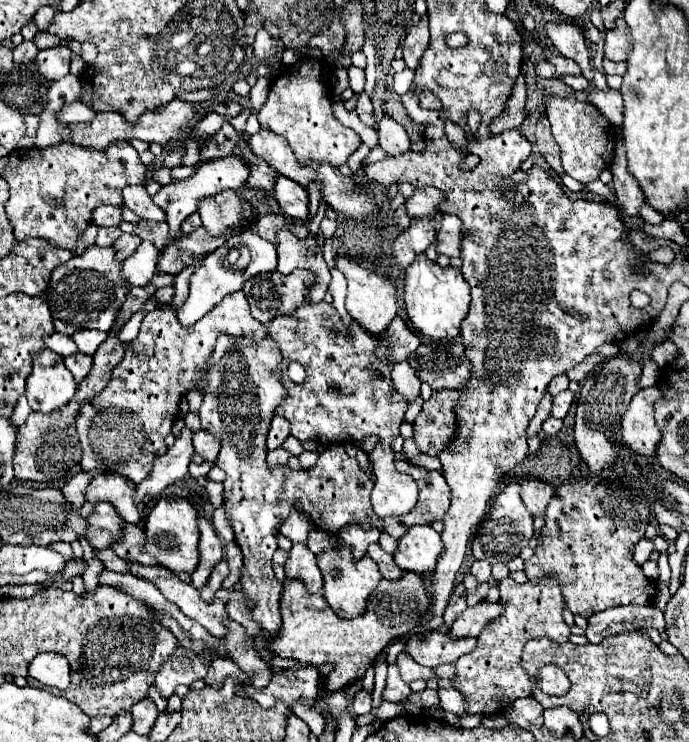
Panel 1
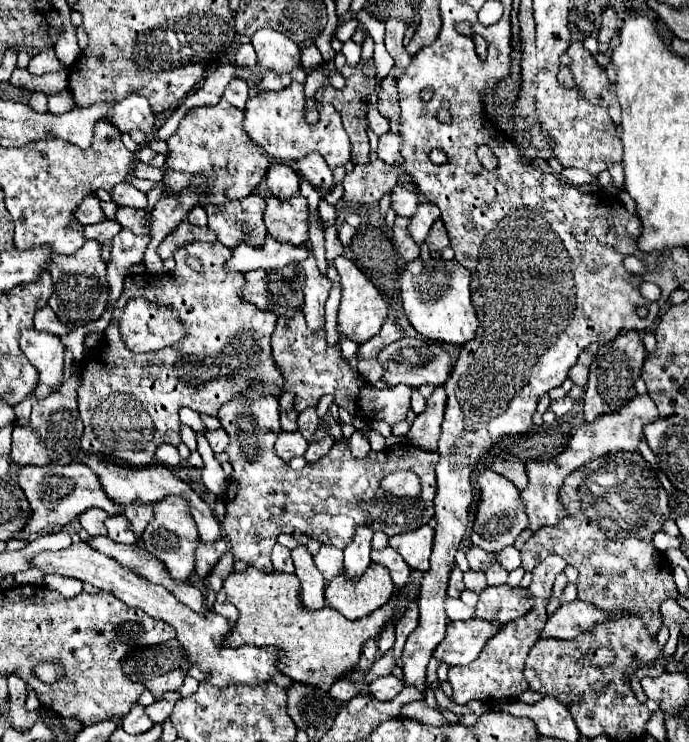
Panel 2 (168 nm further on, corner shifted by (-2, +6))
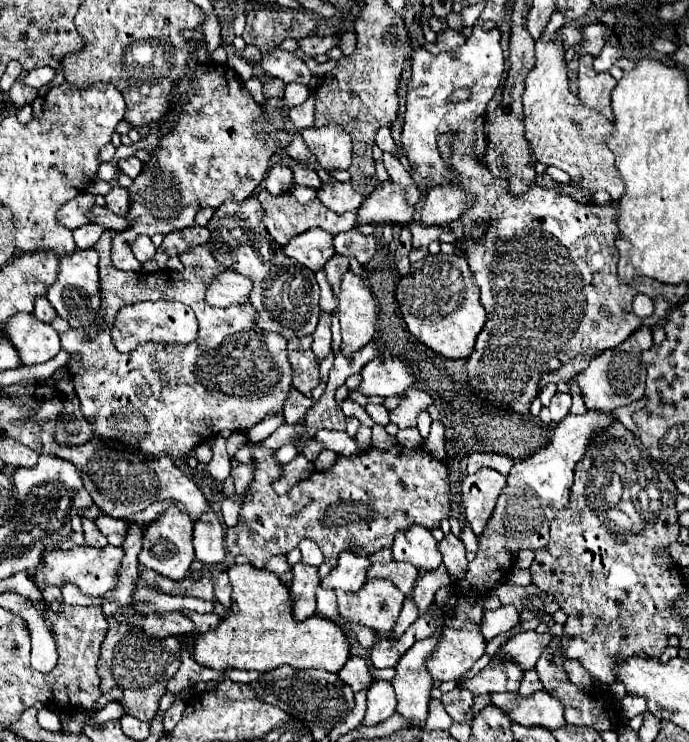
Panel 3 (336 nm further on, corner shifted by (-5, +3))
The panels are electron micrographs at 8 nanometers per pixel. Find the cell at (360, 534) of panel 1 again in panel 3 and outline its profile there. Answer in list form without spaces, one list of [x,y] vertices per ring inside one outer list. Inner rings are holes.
[[[342,550],[338,558],[338,566],[322,578],[322,588],[342,588],[346,592],[358,592],[358,588],[366,582],[366,572],[370,568],[370,556],[356,554],[352,550]]]

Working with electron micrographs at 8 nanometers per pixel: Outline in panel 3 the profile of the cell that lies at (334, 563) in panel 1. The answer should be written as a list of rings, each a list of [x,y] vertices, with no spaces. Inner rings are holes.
[[[388,578],[366,580],[358,592],[336,590],[336,598],[346,620],[364,624],[382,636],[392,636],[404,602],[404,594]]]

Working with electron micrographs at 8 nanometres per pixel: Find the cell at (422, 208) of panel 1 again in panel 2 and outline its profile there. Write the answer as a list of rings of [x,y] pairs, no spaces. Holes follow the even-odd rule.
[[[397,183],[391,191],[391,207],[401,217],[411,217],[417,211],[419,195],[415,191],[415,185],[411,183]]]

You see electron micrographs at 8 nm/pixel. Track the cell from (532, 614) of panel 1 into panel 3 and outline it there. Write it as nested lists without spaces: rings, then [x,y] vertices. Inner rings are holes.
[[[496,652],[490,664],[484,670],[480,670],[474,678],[464,680],[460,688],[470,690],[474,696],[492,694],[492,692],[518,692],[522,676],[524,670],[520,668],[518,662],[510,658],[502,658]]]

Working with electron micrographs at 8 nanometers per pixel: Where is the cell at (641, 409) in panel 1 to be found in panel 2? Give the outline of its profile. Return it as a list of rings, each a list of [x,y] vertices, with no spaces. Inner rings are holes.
[[[637,395],[625,407],[621,407],[613,413],[601,415],[591,423],[581,421],[579,425],[573,425],[571,431],[569,431],[569,441],[567,441],[565,449],[557,457],[553,457],[551,461],[527,461],[525,469],[527,469],[529,483],[521,491],[523,507],[525,507],[525,513],[527,513],[527,519],[529,519],[527,529],[531,529],[535,533],[541,527],[555,525],[561,517],[565,517],[565,509],[559,503],[559,487],[563,485],[563,479],[569,473],[573,473],[575,469],[579,469],[583,463],[587,463],[591,459],[597,459],[605,453],[611,453],[611,451],[637,451],[637,445],[643,437],[643,425],[647,425],[655,419],[657,419],[655,403],[647,395]]]

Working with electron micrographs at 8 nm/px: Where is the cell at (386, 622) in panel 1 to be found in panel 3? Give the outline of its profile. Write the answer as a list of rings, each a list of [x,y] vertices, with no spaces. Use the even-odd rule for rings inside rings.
[[[250,564],[244,566],[230,566],[228,576],[232,582],[232,602],[238,606],[238,610],[230,608],[230,616],[222,620],[222,624],[198,636],[194,640],[194,658],[202,666],[210,666],[216,670],[226,670],[226,668],[242,668],[242,670],[256,670],[256,672],[270,672],[280,666],[292,666],[296,670],[310,670],[310,668],[322,668],[332,674],[338,674],[344,664],[350,658],[350,642],[346,634],[340,630],[338,624],[334,624],[330,618],[324,616],[312,616],[304,622],[294,620],[292,614],[292,596],[288,586],[272,572],[252,568]]]

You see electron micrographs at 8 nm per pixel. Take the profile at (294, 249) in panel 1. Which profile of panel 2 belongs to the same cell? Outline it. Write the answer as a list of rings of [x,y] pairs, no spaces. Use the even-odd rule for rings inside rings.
[[[309,255],[309,259],[299,261],[297,267],[301,267],[305,271],[305,305],[303,305],[303,313],[307,319],[307,327],[317,333],[317,329],[321,329],[325,325],[325,301],[329,297],[331,291],[331,281],[329,277],[323,277],[313,261],[313,255]]]

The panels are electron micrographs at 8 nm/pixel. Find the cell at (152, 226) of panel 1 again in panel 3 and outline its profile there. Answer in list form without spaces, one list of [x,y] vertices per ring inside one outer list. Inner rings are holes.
[[[96,204],[96,208],[92,208],[92,222],[102,224],[102,226],[106,226],[110,230],[116,230],[116,232],[122,232],[122,230],[130,228],[130,218],[128,216],[118,216],[112,210],[102,208],[98,204]]]

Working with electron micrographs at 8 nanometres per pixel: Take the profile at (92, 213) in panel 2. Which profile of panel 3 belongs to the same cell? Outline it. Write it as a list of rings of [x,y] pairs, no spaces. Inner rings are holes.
[[[82,192],[80,196],[76,196],[76,200],[70,200],[68,204],[64,204],[64,208],[60,208],[58,212],[58,220],[60,224],[64,224],[66,228],[80,228],[84,224],[90,224],[88,212],[94,208],[94,196],[88,192]]]

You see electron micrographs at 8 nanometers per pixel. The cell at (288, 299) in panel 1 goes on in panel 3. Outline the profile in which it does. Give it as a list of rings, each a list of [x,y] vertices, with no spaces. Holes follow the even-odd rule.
[[[224,272],[224,276],[216,278],[210,288],[206,300],[212,306],[240,306],[248,302],[252,292],[252,280],[238,274],[238,272]]]

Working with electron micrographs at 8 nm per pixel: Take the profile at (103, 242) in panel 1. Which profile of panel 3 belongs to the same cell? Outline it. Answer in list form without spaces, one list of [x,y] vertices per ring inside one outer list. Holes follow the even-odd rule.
[[[86,224],[86,226],[76,228],[76,230],[74,230],[76,246],[78,246],[80,250],[92,248],[92,246],[98,242],[98,238],[100,238],[100,234],[102,234],[104,230],[106,230],[106,228],[100,228],[98,224]]]

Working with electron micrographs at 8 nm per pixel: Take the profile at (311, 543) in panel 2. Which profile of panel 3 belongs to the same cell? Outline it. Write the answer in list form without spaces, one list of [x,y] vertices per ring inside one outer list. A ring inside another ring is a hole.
[[[304,538],[302,542],[300,542],[300,552],[302,552],[302,562],[304,564],[310,564],[310,566],[320,566],[322,562],[324,562],[324,554],[320,552],[320,548],[318,548],[318,544],[316,542],[312,542],[312,540],[308,540],[308,538]]]

